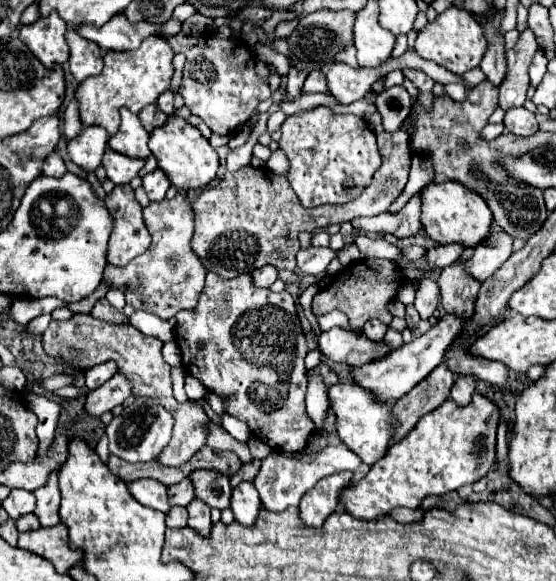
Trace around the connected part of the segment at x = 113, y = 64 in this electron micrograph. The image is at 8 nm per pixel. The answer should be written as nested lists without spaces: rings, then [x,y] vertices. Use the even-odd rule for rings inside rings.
[[[158,36],[146,38],[134,52],[106,52],[102,74],[86,78],[76,90],[82,126],[102,126],[112,136],[120,126],[120,108],[128,108],[130,112],[138,114],[144,106],[156,102],[158,96],[170,88],[170,78],[174,74],[172,56],[174,52],[170,44]]]

